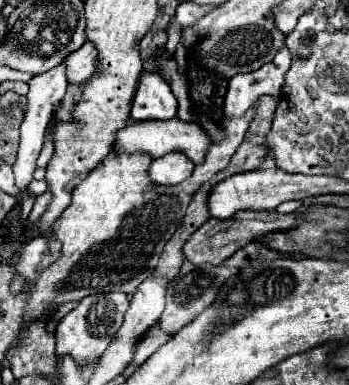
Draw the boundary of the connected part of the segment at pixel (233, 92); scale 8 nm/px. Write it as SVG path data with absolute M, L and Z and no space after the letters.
M280 49L274 61L270 61L262 69L232 77L228 83L228 93L224 97L224 115L242 117L266 93L272 93L279 102L288 67L290 67L290 51Z

